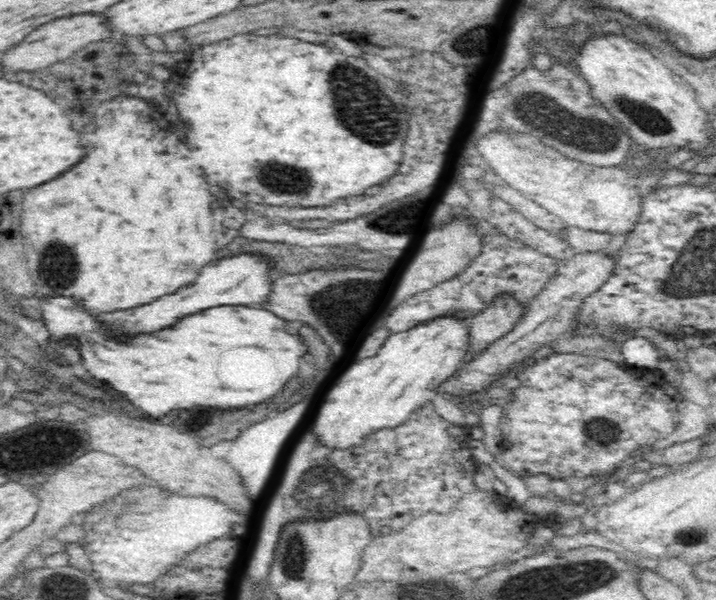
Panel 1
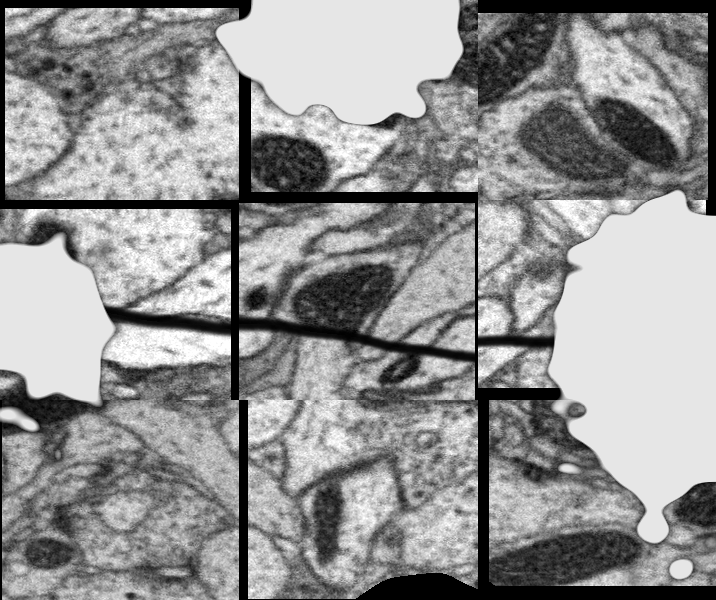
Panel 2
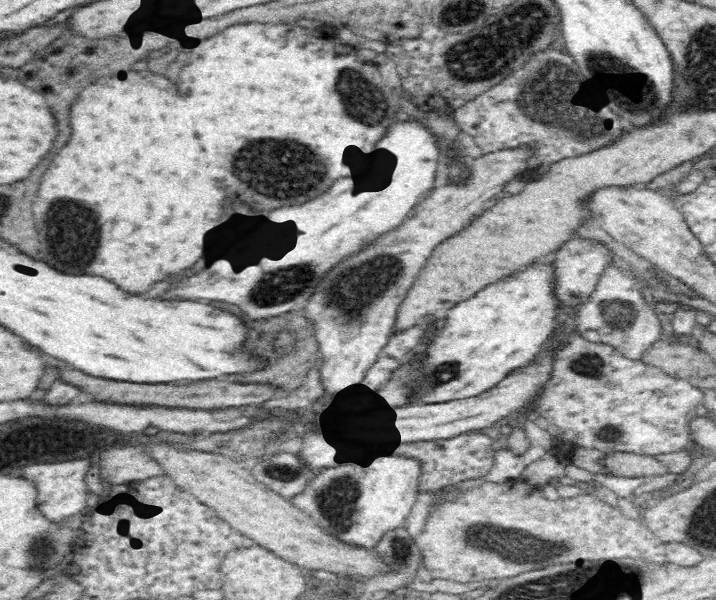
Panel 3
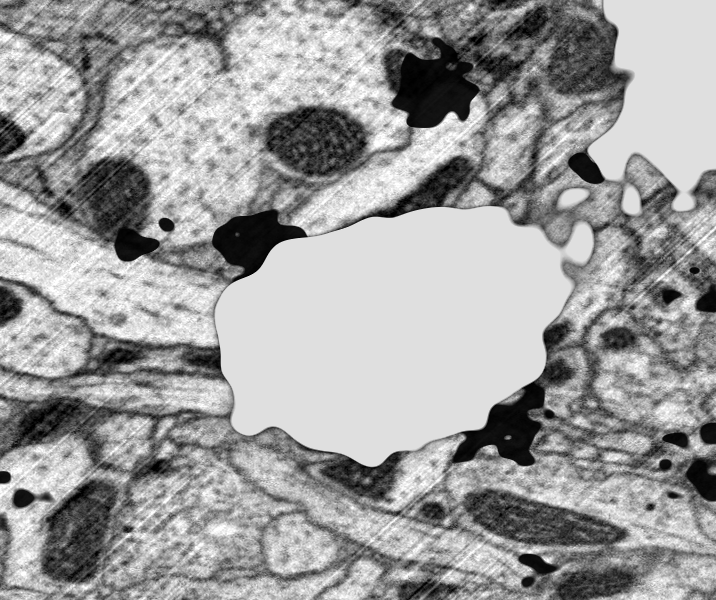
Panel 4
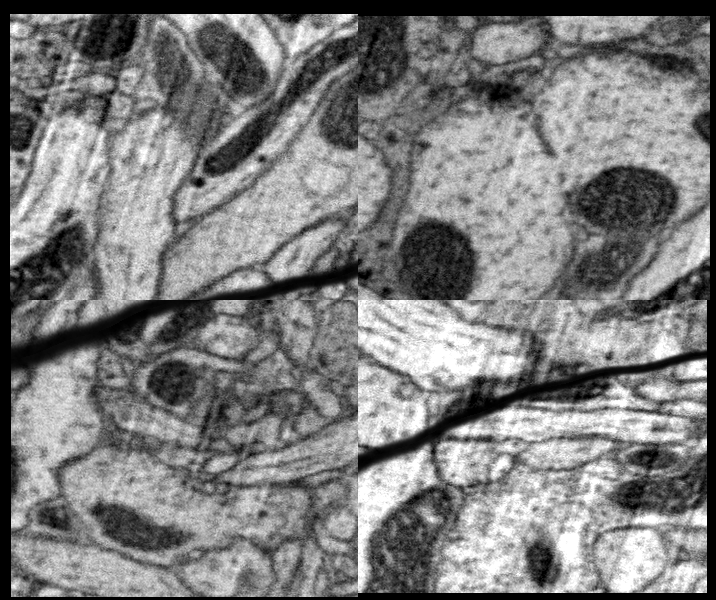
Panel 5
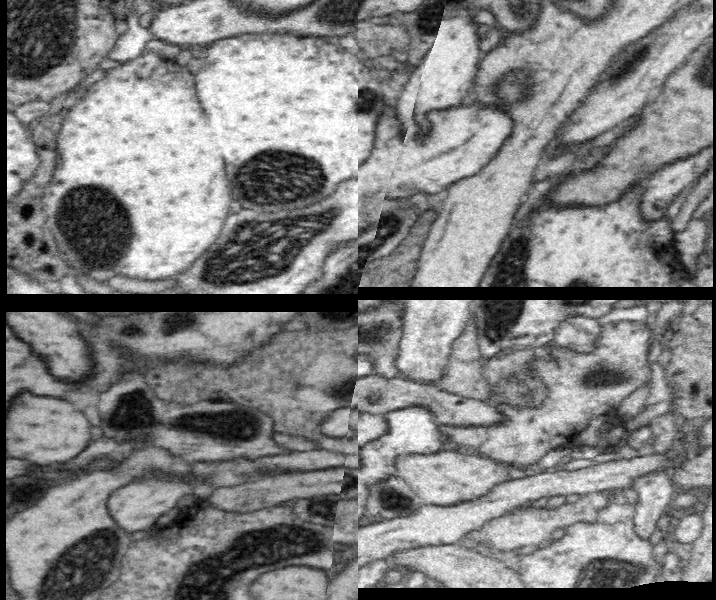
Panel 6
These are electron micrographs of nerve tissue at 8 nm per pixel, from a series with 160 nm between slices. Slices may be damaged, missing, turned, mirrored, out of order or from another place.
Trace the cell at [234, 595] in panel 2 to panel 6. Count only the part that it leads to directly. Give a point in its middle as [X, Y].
[289, 599]

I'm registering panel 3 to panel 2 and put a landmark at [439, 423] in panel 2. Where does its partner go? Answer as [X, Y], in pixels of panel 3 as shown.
[439, 444]

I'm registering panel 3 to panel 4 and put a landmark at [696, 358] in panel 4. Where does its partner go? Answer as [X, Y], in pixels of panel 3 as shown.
[663, 376]

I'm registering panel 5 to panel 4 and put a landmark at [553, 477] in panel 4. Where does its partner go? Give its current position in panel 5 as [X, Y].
[173, 486]

